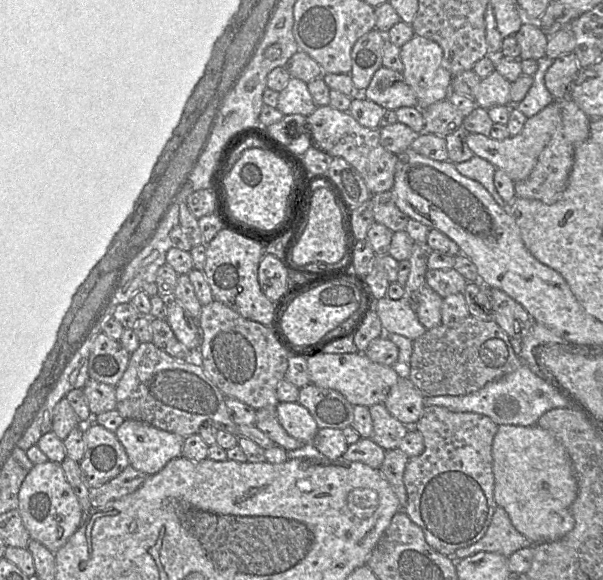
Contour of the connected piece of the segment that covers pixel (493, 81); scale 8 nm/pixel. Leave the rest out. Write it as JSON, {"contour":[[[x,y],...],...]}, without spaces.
{"contour":[[[494,70],[481,80],[474,102],[477,107],[486,110],[497,106],[510,106],[510,87],[511,82]]]}

